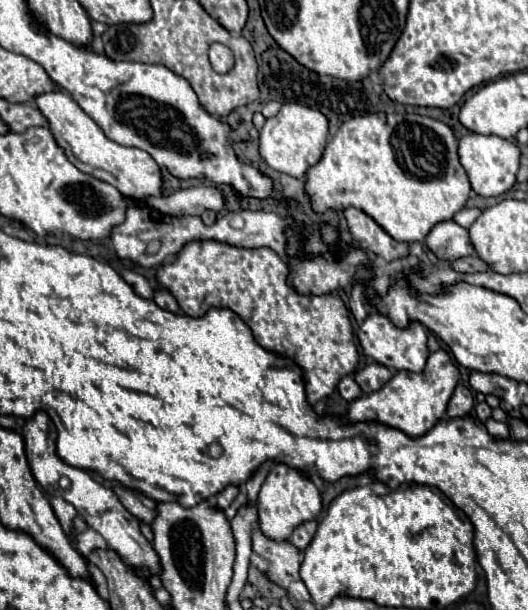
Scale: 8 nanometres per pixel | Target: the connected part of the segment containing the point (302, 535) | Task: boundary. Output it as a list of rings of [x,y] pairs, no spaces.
[[[315,520],[303,522],[301,526],[295,528],[295,532],[293,532],[293,536],[289,538],[289,542],[291,542],[293,546],[297,546],[299,550],[305,550],[307,544],[311,542],[311,538],[315,536],[315,530],[317,530],[317,522],[315,522]]]

